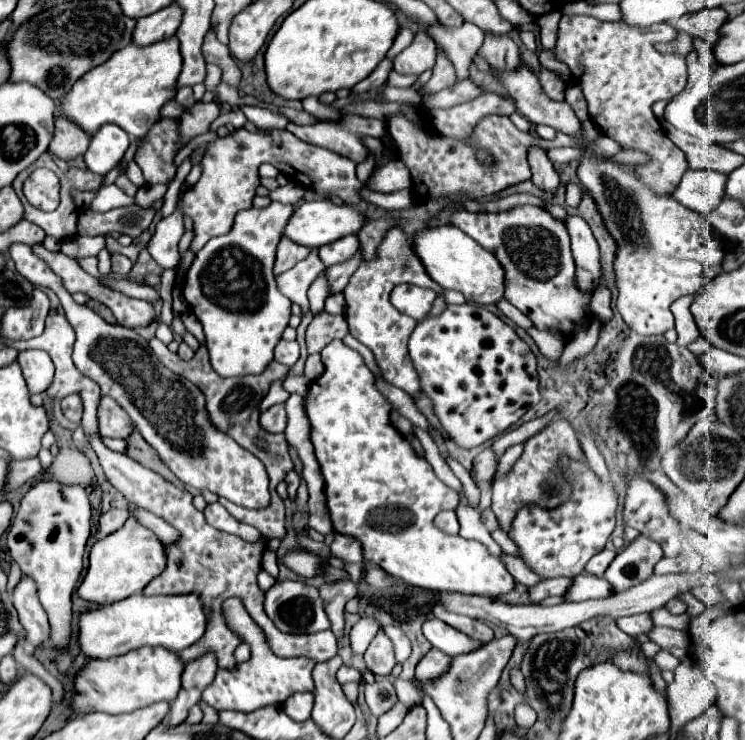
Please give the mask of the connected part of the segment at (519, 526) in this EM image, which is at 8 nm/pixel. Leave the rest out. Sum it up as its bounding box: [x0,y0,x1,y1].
[509,455,619,579]

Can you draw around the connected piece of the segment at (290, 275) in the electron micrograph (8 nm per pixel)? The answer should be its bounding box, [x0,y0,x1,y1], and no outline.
[277,249,325,313]

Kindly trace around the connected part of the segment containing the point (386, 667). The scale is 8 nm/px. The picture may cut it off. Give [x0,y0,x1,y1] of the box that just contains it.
[363,630,395,675]

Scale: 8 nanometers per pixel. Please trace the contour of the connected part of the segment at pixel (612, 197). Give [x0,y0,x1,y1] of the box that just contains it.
[579,141,725,335]

